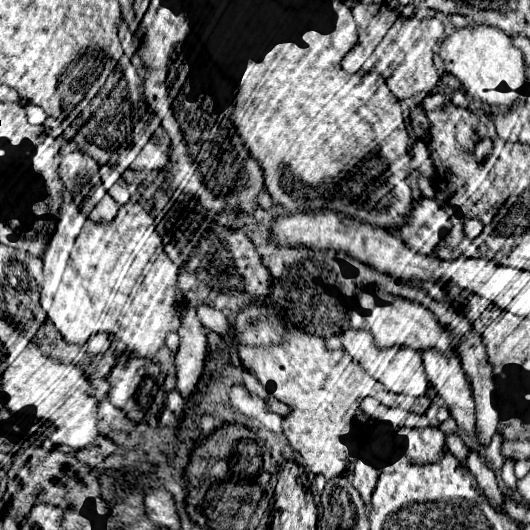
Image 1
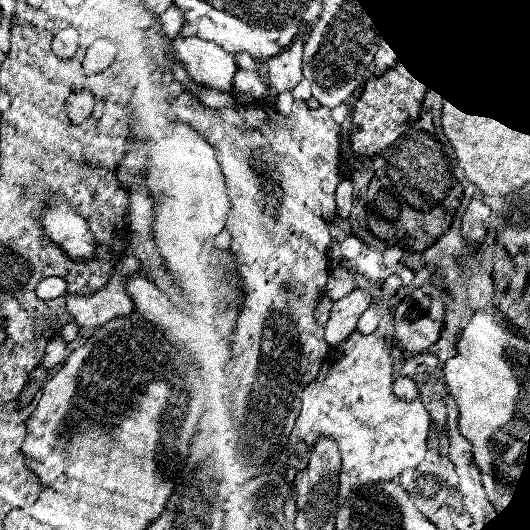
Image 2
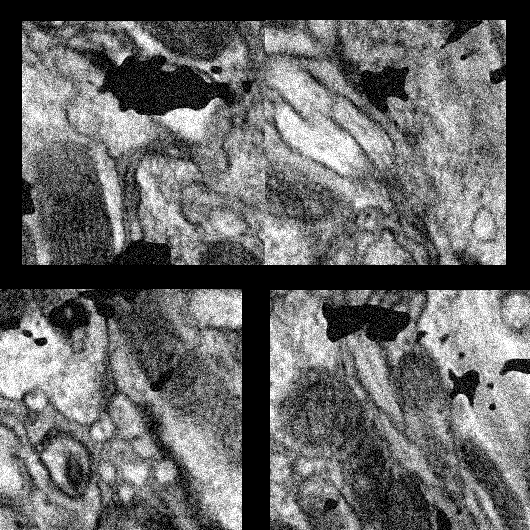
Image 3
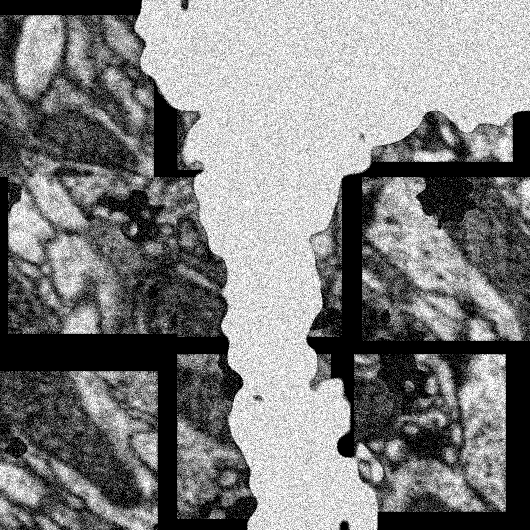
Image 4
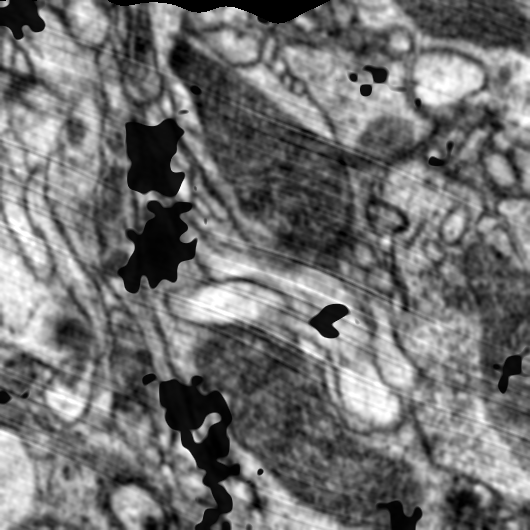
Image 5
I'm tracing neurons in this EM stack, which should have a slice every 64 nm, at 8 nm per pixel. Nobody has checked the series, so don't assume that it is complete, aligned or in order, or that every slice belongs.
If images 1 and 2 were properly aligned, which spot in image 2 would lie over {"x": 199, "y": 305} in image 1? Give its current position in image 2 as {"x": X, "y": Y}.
{"x": 320, "y": 335}

